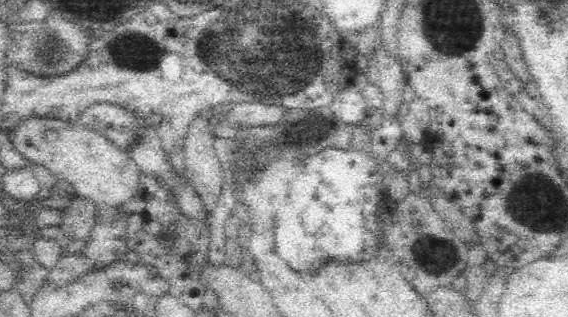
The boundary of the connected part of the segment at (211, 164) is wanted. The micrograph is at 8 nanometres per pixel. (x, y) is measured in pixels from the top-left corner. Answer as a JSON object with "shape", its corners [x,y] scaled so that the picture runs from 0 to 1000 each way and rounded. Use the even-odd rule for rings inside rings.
{"shape":[[[340,379],[340,407],[333,413],[329,470],[329,549],[336,580],[357,647],[368,659],[384,634],[389,558],[386,552],[386,502],[375,470],[375,445],[361,407],[361,379]]]}

